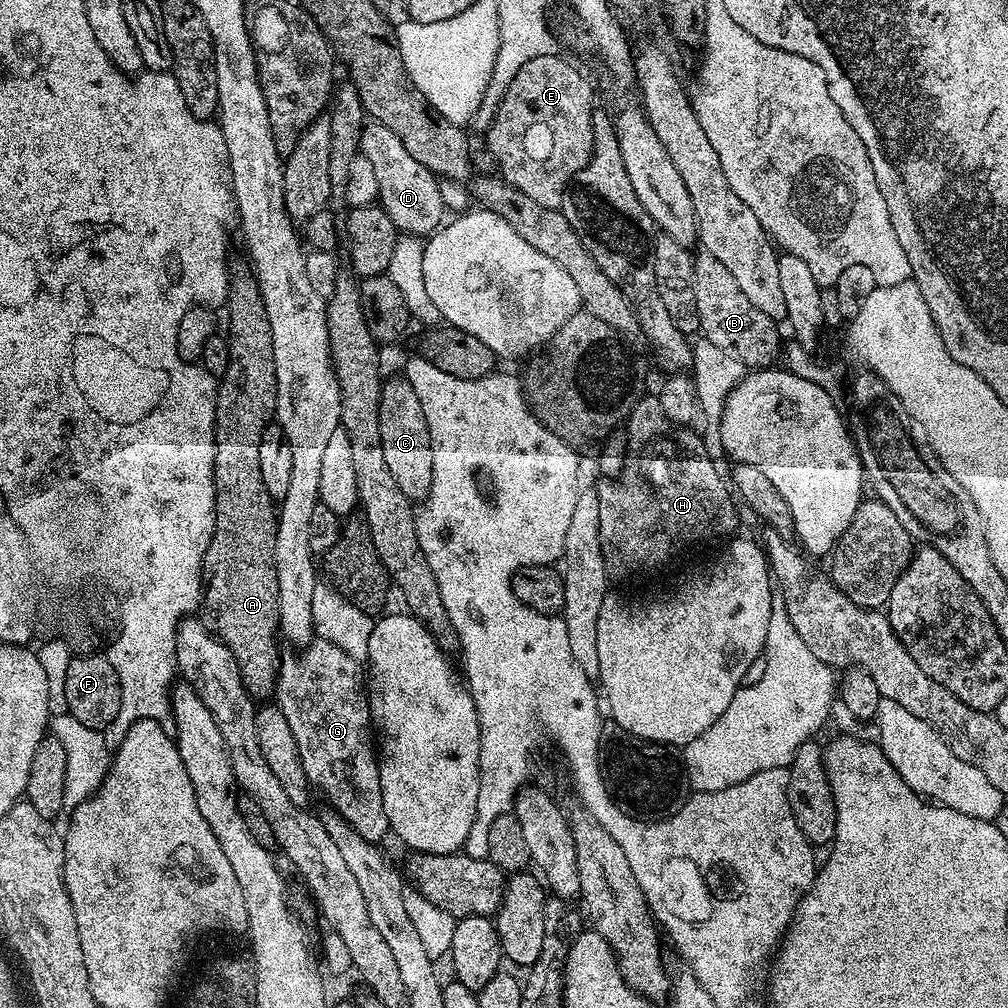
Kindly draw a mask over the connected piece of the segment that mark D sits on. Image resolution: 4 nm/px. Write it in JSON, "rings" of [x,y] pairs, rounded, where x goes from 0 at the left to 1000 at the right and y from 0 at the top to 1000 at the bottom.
{"rings":[[[372,121],[366,122],[357,138],[357,154],[369,163],[375,177],[376,205],[391,220],[394,228],[407,234],[424,236],[438,225],[442,207],[434,176],[423,169],[419,161],[411,161],[411,157],[407,157],[407,152],[399,141],[395,141],[395,133],[391,133],[391,129],[383,129],[383,125]]]}

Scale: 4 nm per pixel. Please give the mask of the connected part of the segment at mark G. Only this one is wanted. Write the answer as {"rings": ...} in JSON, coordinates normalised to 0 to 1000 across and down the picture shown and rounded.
{"rings":[[[313,633],[310,638],[301,640],[297,644],[295,651],[283,650],[280,655],[280,669],[274,672],[274,686],[272,688],[272,697],[282,704],[284,708],[284,716],[288,716],[288,725],[292,728],[292,736],[296,738],[296,748],[300,752],[300,764],[304,766],[304,772],[307,779],[312,780],[329,797],[328,805],[337,813],[346,817],[352,825],[359,827],[359,831],[370,835],[377,835],[381,828],[386,828],[385,813],[381,807],[379,800],[379,776],[377,775],[377,756],[375,753],[375,742],[371,737],[371,723],[369,721],[369,709],[367,708],[367,700],[365,699],[365,685],[363,682],[363,667],[359,662],[358,656],[347,653],[347,649],[343,649],[339,645],[335,645],[335,641],[331,641],[329,637]]]}

